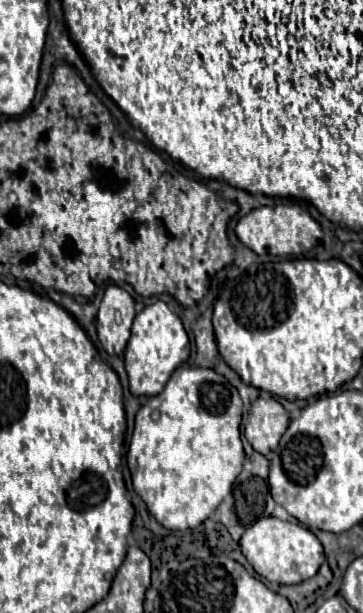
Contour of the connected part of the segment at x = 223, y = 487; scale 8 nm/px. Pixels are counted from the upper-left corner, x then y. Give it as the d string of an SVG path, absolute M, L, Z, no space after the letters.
M179 367L167 381L165 389L159 395L149 397L137 411L127 465L137 495L165 529L183 531L199 527L219 507L223 497L231 493L245 459L239 431L241 413L243 403L237 389L223 375L203 367Z

